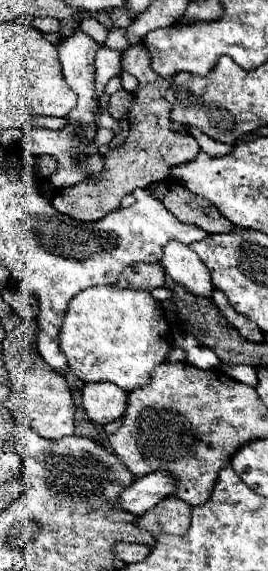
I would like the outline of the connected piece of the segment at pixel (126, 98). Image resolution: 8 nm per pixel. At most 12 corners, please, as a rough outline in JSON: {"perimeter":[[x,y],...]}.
{"perimeter":[[122,89],[110,95],[108,113],[126,121],[134,93]]}

